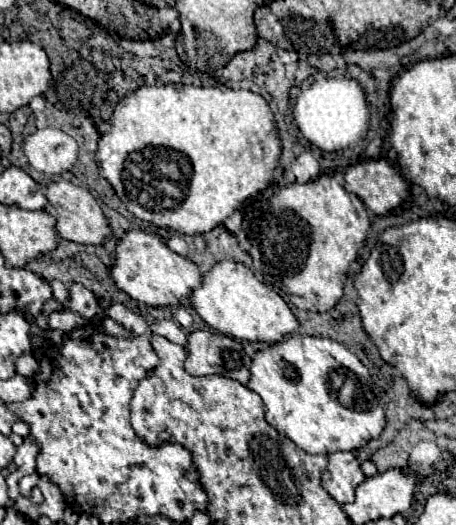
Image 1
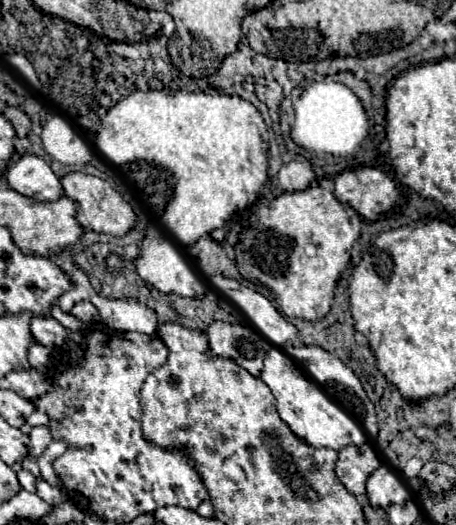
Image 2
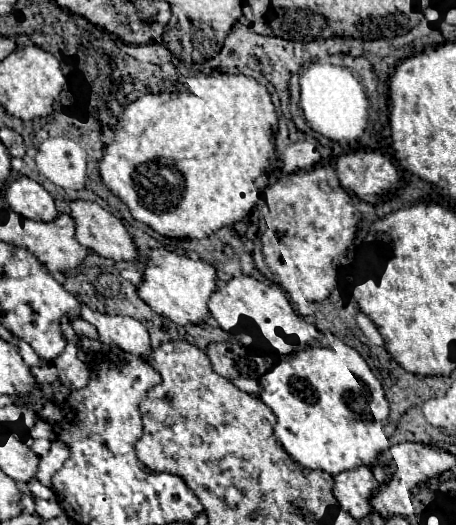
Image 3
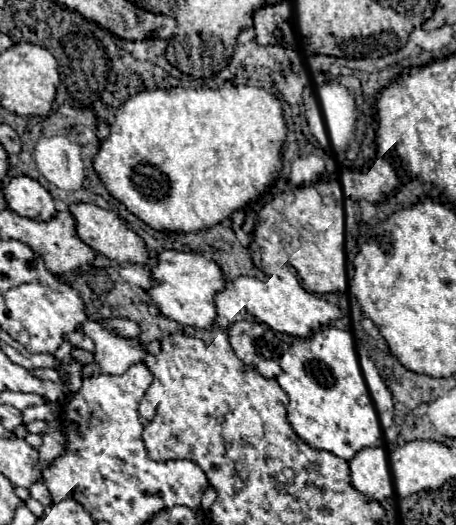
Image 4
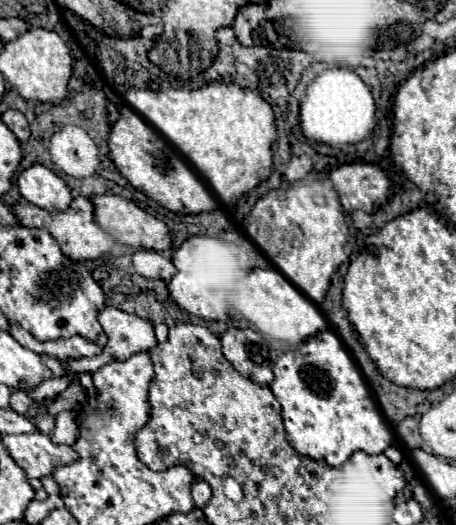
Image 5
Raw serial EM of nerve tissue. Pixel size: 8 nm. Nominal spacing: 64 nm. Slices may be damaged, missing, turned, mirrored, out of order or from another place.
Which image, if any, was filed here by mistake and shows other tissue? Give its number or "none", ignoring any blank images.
none

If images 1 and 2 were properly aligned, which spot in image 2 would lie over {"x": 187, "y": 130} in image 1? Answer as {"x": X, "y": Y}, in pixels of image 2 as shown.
{"x": 178, "y": 139}

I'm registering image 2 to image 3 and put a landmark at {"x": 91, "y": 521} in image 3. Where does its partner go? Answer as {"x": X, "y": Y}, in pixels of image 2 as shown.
{"x": 92, "y": 506}

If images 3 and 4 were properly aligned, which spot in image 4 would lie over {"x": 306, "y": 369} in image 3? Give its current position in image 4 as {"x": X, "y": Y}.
{"x": 319, "y": 349}

